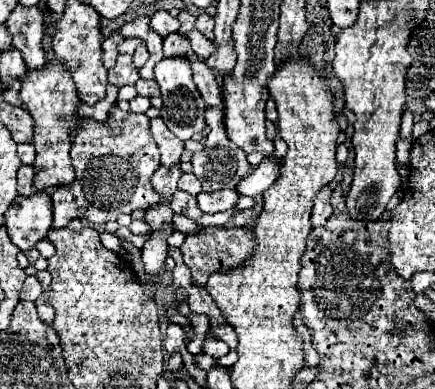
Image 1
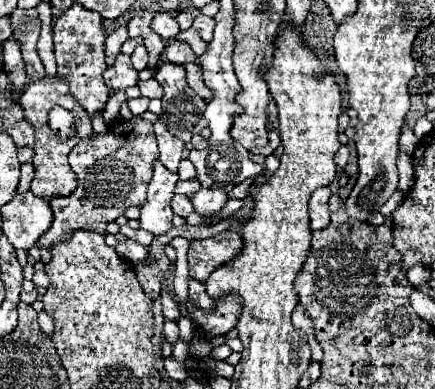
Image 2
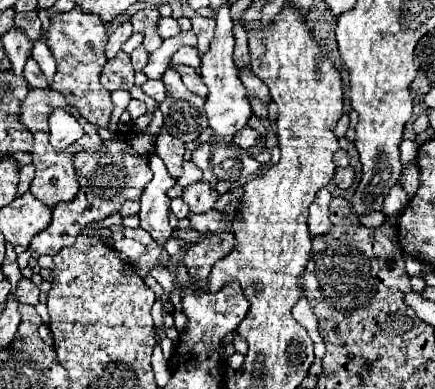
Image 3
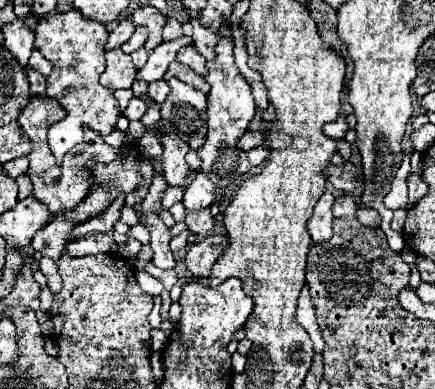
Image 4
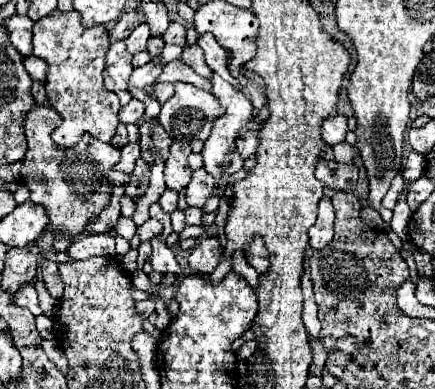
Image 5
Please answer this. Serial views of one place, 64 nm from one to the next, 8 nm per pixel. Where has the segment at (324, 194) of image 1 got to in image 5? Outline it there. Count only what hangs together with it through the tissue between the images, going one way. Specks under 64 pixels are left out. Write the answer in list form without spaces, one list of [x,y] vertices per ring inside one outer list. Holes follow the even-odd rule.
[[[322,198],[318,206],[318,218],[314,226],[308,230],[312,250],[322,250],[334,236],[334,208],[330,198]]]

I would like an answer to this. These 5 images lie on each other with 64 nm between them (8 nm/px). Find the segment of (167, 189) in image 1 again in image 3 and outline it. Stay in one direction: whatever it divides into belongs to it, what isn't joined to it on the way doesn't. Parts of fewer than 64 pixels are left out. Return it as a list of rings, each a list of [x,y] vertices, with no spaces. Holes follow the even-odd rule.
[[[156,154],[150,158],[150,168],[154,178],[144,188],[144,196],[140,196],[140,226],[164,248],[164,242],[172,236],[172,226],[168,224],[168,190],[176,180],[172,180],[168,172],[160,172],[160,158]]]

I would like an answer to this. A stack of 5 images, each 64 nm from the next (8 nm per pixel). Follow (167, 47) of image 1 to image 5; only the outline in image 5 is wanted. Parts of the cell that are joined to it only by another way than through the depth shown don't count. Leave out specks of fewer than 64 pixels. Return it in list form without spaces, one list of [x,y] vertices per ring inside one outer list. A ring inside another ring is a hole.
[[[188,46],[182,50],[182,62],[188,64],[196,74],[204,76],[204,78],[210,78],[212,76],[212,70],[206,66],[204,62],[204,56],[202,56],[202,48],[200,46]]]

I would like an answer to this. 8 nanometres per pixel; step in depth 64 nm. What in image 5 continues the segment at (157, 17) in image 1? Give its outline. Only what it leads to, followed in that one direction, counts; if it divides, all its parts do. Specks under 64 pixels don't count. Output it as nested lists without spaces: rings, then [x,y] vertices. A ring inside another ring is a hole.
[[[172,22],[168,26],[168,30],[164,32],[164,42],[166,44],[178,44],[180,48],[186,46],[186,28],[178,22]]]

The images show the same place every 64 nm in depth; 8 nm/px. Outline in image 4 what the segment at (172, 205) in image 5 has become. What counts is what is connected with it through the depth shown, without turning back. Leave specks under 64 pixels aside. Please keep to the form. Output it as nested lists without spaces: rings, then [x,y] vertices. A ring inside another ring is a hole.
[[[168,186],[166,188],[166,192],[164,192],[164,208],[168,210],[172,204],[176,204],[176,202],[180,202],[182,200],[182,188],[174,188],[174,186]]]

